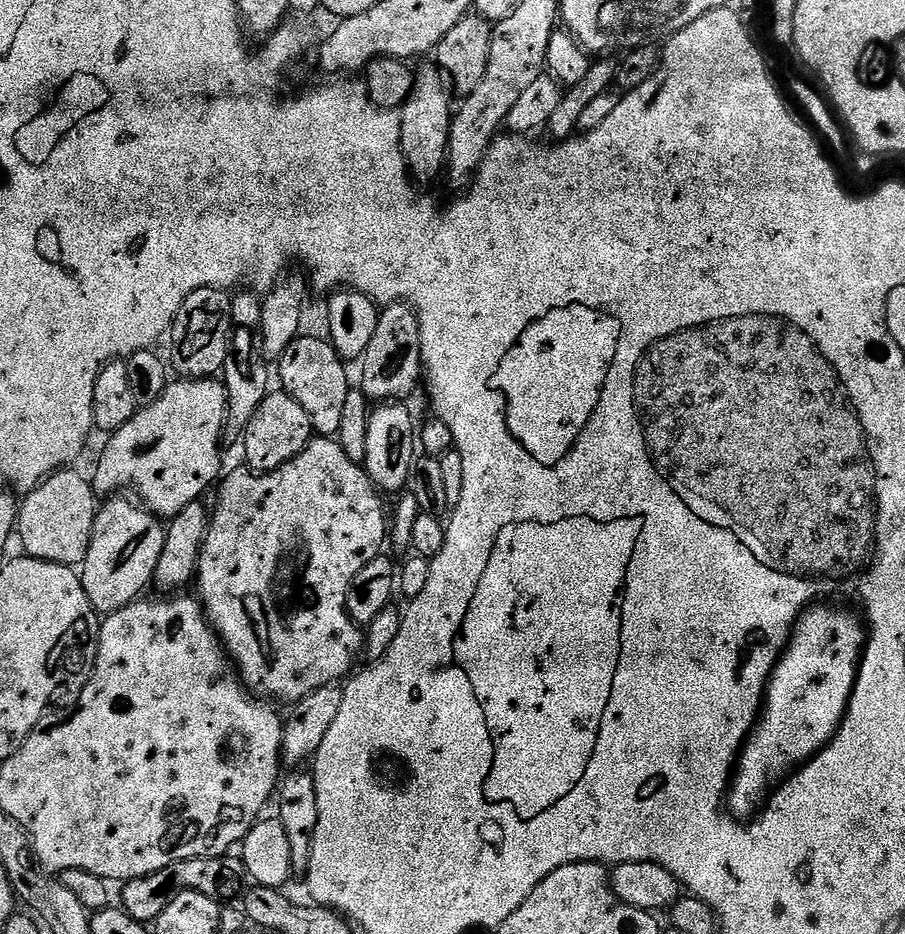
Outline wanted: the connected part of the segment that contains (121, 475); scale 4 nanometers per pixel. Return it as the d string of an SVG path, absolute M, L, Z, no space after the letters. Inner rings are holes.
M173 379L154 403L143 405L122 430L107 437L108 445L96 464L96 473L90 476L92 489L97 497L108 498L119 493L119 488L136 488L139 503L149 512L161 518L176 516L186 506L197 503L203 497L200 495L221 479L220 444L227 414L228 392L219 379Z

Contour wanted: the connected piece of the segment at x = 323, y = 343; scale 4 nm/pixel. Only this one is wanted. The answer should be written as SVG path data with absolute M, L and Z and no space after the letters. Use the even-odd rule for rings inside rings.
M312 336L297 337L297 340L279 357L279 387L294 398L306 410L312 423L313 433L320 438L332 438L337 435L345 411L346 396L350 389L345 361L327 339Z

